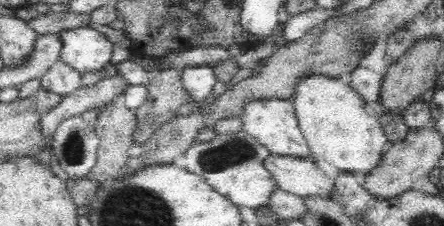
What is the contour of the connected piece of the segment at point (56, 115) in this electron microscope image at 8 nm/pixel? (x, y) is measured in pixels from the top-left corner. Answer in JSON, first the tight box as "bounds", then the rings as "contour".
{"bounds":[40,75,130,138],"contour":[[[122,75],[101,79],[98,83],[88,87],[82,86],[64,96],[64,99],[54,109],[46,113],[46,116],[42,117],[40,128],[46,134],[46,138],[50,138],[58,125],[66,122],[66,119],[84,116],[86,113],[95,111],[94,109],[100,109],[100,107],[114,102],[116,97],[123,98],[128,87],[130,87],[130,83]]]}

